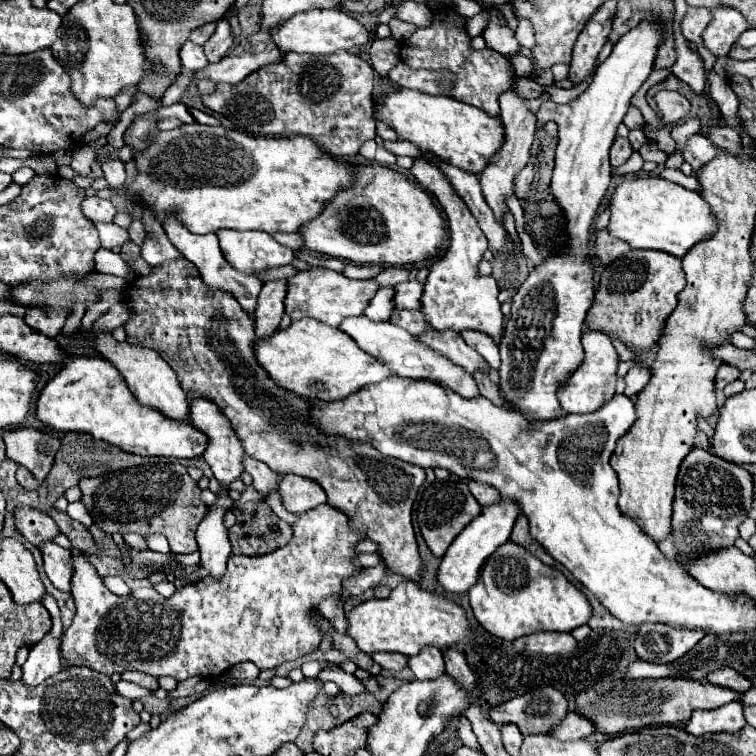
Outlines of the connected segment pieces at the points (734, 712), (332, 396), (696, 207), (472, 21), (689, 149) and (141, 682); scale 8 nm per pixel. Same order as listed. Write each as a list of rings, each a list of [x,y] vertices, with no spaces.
[[[736,700],[714,710],[694,710],[690,722],[684,728],[694,736],[702,736],[710,732],[738,732],[744,726],[744,706]]]
[[[302,318],[284,330],[278,328],[268,338],[256,340],[254,356],[280,388],[308,400],[342,400],[344,396],[390,376],[390,370],[362,352],[346,332],[330,328],[314,318]]]
[[[658,176],[624,180],[610,196],[610,236],[624,240],[630,248],[652,248],[682,258],[694,244],[716,230],[710,206],[698,192],[686,190]]]
[[[480,12],[480,14],[476,14],[476,16],[472,16],[472,18],[466,18],[466,26],[468,26],[468,32],[470,32],[470,36],[474,38],[474,36],[480,36],[484,30],[486,30],[486,24],[488,24],[488,20],[490,20],[490,12]]]
[[[694,134],[692,138],[688,138],[684,142],[684,148],[682,148],[682,156],[684,160],[694,168],[698,170],[700,166],[704,166],[706,162],[710,162],[714,156],[718,154],[718,148],[702,134]]]
[[[124,672],[122,674],[122,680],[128,680],[128,682],[134,682],[138,686],[144,686],[144,688],[150,688],[150,690],[158,690],[158,678],[156,676],[150,676],[150,674],[144,674],[144,672]]]

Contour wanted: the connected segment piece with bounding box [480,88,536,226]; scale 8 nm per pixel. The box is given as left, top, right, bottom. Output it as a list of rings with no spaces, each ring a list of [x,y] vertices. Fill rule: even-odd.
[[[514,88],[500,96],[500,120],[504,124],[504,142],[494,152],[494,158],[488,162],[488,166],[482,170],[480,184],[482,184],[482,192],[484,192],[484,198],[486,198],[486,204],[492,208],[494,216],[496,216],[496,222],[504,226],[504,216],[508,214],[506,198],[516,194],[514,180],[516,180],[518,172],[528,162],[530,148],[534,144],[534,134],[536,134],[536,120],[534,120],[534,114],[528,110],[526,100],[522,100],[522,98],[518,98],[514,94]]]

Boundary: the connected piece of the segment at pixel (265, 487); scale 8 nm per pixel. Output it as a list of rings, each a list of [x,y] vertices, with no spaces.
[[[244,454],[242,466],[244,466],[244,472],[248,472],[248,474],[254,478],[252,484],[254,484],[254,488],[256,488],[262,496],[266,496],[268,492],[274,490],[274,486],[276,486],[276,472],[272,472],[266,464],[262,464],[260,460],[254,460],[252,456]]]

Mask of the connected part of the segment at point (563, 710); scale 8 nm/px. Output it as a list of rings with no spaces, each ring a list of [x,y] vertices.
[[[542,686],[524,696],[512,698],[490,710],[490,720],[494,724],[518,724],[524,736],[550,732],[568,714],[568,700],[556,688]]]

